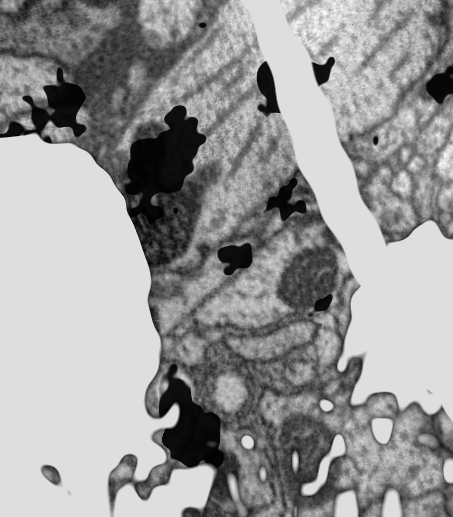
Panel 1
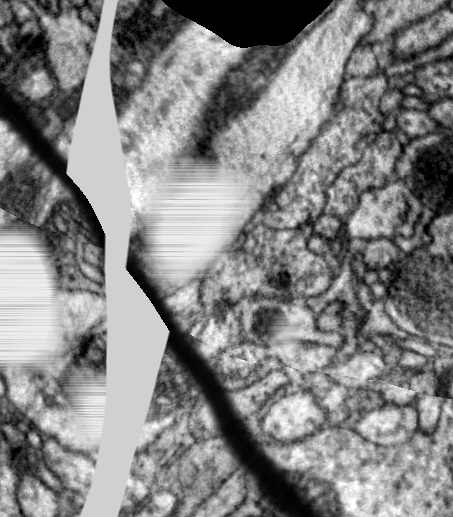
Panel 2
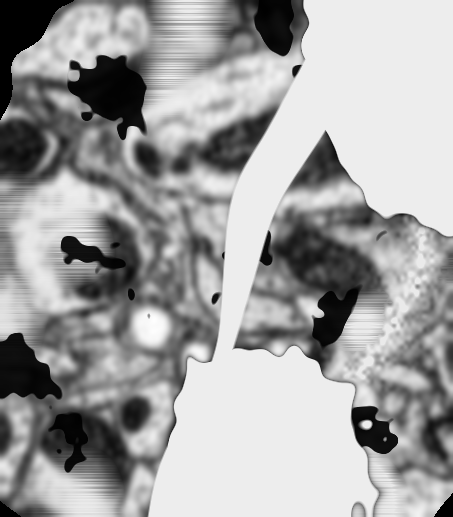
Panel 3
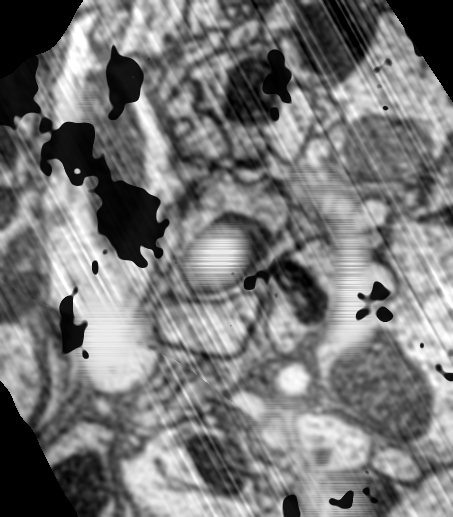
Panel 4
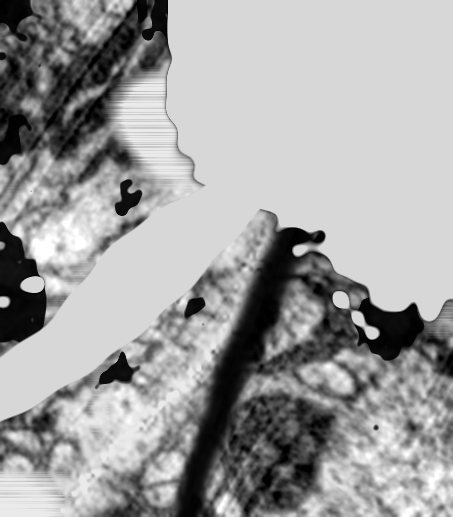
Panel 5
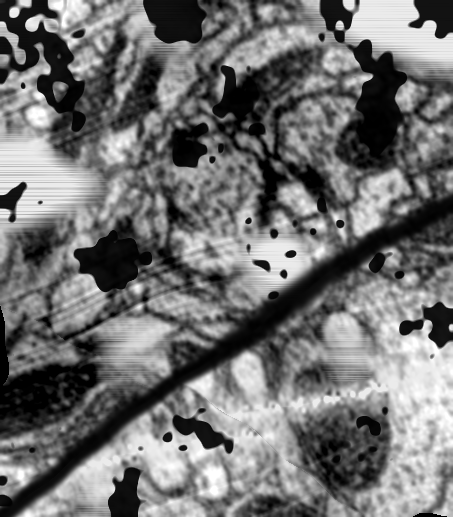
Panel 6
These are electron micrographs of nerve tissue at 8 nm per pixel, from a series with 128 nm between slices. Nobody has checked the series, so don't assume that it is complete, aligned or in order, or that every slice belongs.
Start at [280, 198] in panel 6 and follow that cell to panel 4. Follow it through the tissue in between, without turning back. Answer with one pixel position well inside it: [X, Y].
[253, 173]

